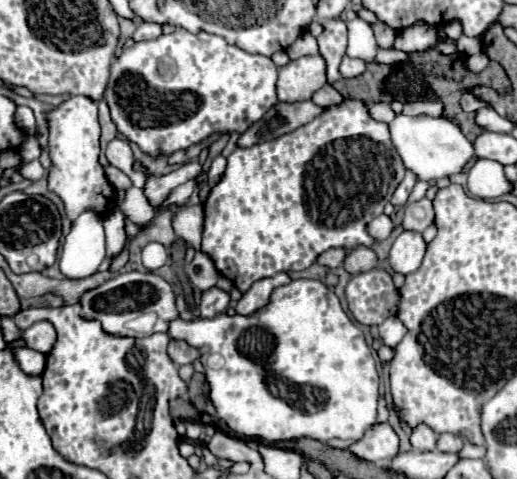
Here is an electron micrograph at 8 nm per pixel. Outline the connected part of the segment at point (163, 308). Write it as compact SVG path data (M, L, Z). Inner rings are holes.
M153 272L119 274L105 284L85 292L79 298L79 304L83 320L99 320L103 332L111 336L143 338L155 332L167 332L167 324L177 318L173 286ZM151 312L155 314L155 320L151 320Z

